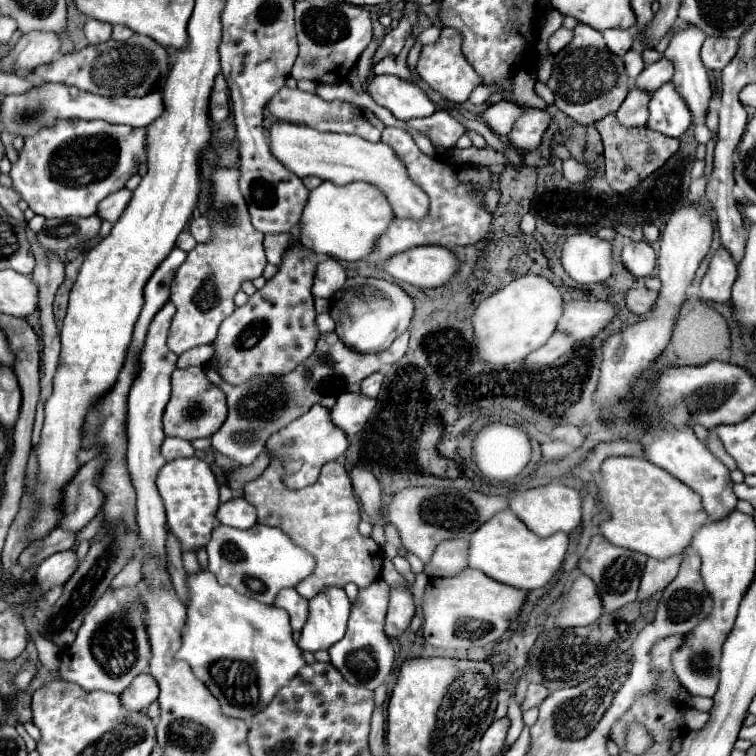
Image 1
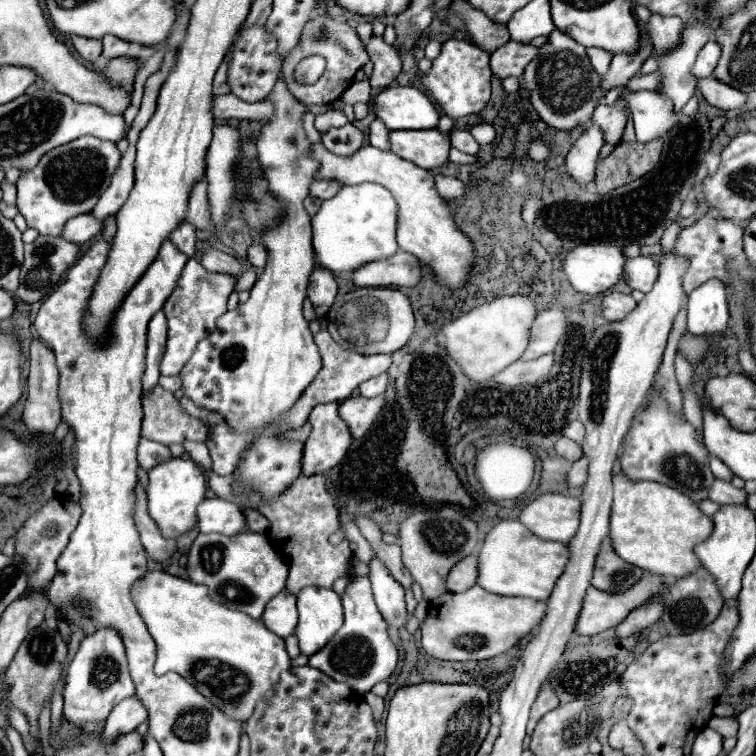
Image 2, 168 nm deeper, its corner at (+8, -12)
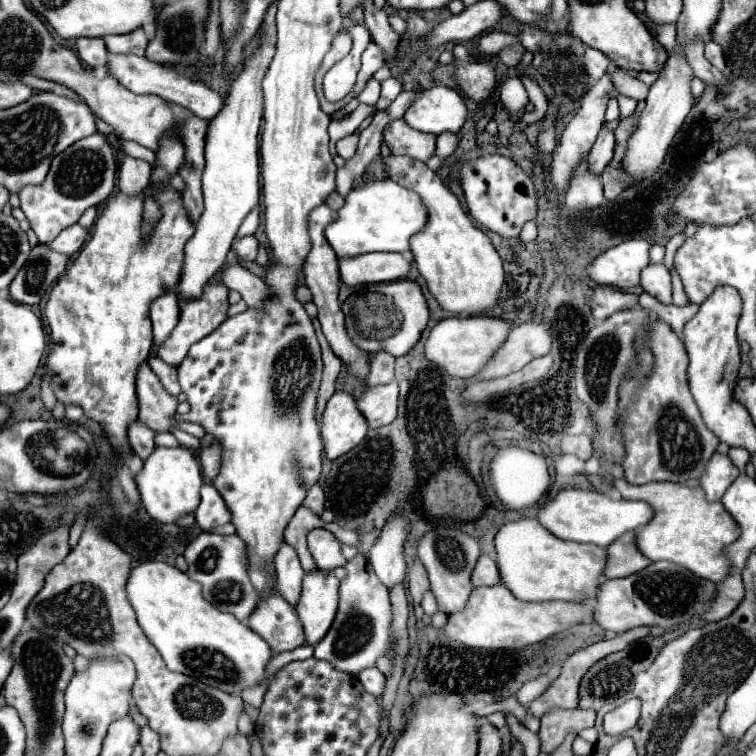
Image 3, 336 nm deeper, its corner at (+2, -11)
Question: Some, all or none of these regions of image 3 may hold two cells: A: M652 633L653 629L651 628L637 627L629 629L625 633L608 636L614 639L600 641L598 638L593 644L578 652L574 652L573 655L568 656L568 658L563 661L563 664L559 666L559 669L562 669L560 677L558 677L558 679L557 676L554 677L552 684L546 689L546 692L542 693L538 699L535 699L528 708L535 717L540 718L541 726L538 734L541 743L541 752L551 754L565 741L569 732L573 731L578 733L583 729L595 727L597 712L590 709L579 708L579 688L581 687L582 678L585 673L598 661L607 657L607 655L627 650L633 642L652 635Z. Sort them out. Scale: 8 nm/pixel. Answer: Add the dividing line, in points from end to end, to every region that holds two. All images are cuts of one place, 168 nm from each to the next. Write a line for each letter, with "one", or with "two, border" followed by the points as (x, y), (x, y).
A: two, border (578, 708), (554, 707), (548, 710), (541, 718)

